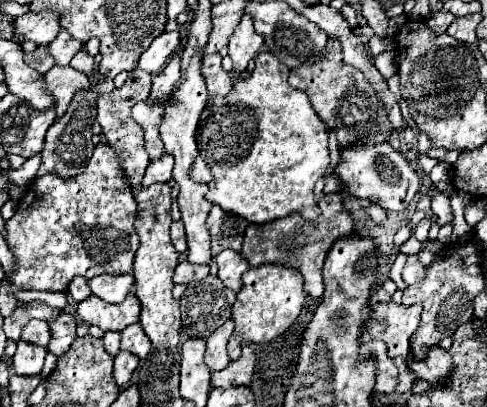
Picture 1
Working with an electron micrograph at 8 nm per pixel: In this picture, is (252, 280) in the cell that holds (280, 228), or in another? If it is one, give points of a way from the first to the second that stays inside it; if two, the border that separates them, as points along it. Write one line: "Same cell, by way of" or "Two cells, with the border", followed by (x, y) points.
Two cells, with the border (250, 267), (273, 264), (300, 271), (304, 279), (304, 288), (309, 301)

